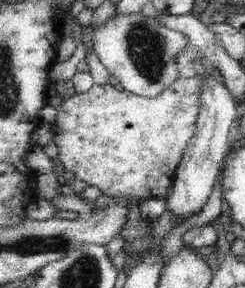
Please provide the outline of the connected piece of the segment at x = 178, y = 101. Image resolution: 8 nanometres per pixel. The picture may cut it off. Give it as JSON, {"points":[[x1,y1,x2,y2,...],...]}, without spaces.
{"points":[[208,70,205,74,192,79,176,79,170,89,166,89,157,99,140,98,127,91,118,92,109,83,98,87,93,85,88,93,72,95,63,101,53,122,58,126,54,142,60,152,59,162,63,168,76,174,76,179,86,181,87,185,98,187,103,195,114,197,116,201,134,198,164,198,166,188,173,183,173,175,182,154,194,135,197,117,203,107,202,87,204,81,214,75]]}

